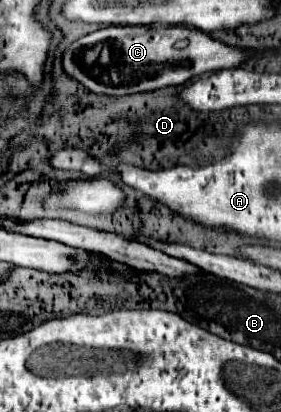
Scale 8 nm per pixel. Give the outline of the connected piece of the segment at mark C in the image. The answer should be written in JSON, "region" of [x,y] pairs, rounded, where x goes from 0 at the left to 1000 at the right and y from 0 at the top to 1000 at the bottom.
{"region":[[[367,66],[274,100],[260,100],[224,138],[224,172],[302,206],[331,226],[367,231],[473,231],[559,221],[601,206],[651,206],[658,197],[722,177],[843,163],[872,129],[808,114],[737,80],[673,66]]]}

